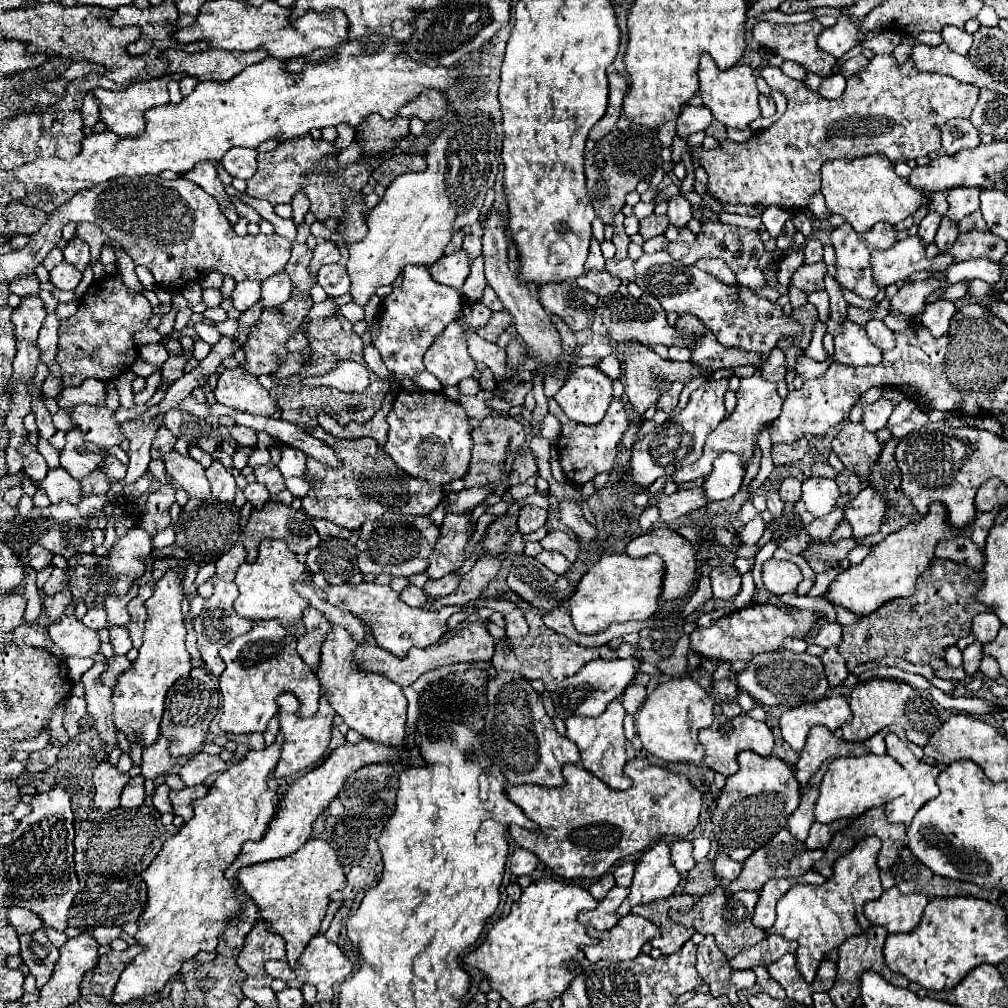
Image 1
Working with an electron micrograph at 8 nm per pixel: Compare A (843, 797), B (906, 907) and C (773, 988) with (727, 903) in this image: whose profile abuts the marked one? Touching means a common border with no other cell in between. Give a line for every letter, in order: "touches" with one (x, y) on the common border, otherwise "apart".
A: apart
B: apart
C: apart

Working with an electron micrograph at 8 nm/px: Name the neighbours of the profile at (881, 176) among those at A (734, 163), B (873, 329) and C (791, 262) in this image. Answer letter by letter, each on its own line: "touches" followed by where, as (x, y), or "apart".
A: touches (852, 157)
B: apart
C: apart

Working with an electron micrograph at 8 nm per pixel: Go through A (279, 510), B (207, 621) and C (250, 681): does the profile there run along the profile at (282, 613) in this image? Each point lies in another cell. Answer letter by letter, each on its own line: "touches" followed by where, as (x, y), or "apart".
A: touches (276, 539)
B: touches (233, 605)
C: touches (278, 621)

